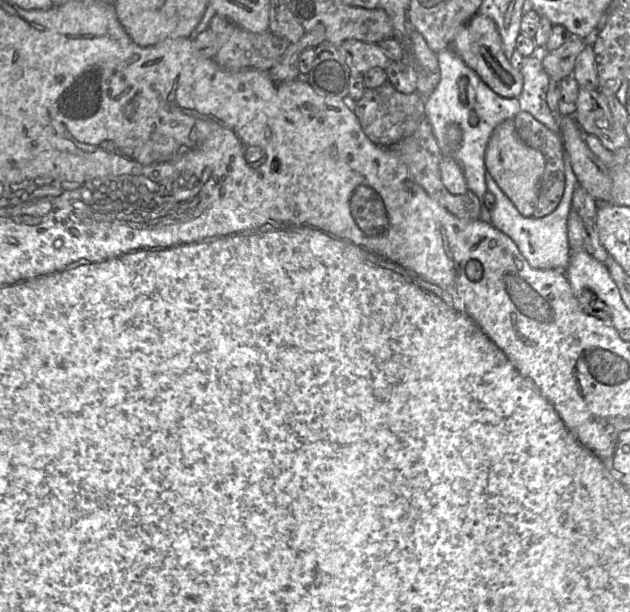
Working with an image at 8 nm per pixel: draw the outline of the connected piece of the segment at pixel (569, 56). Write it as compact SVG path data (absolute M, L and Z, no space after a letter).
M590 34L586 38L571 35L571 38L559 48L541 55L541 62L549 78L561 81L572 74L575 60L586 45L592 45L595 36Z

